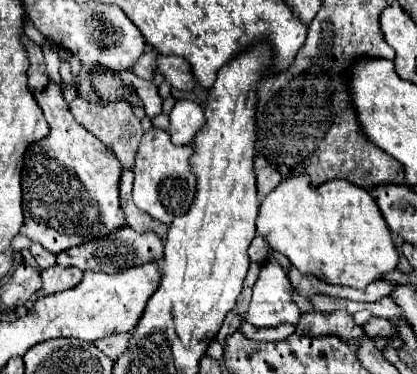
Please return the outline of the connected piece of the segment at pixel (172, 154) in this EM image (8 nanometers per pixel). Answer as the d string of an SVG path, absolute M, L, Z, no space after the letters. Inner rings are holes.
M150 129L142 135L136 165L134 165L134 203L140 211L152 215L154 219L170 225L174 217L184 215L194 199L196 177L190 173L188 159L192 157L190 145L172 145L170 135L162 129Z

